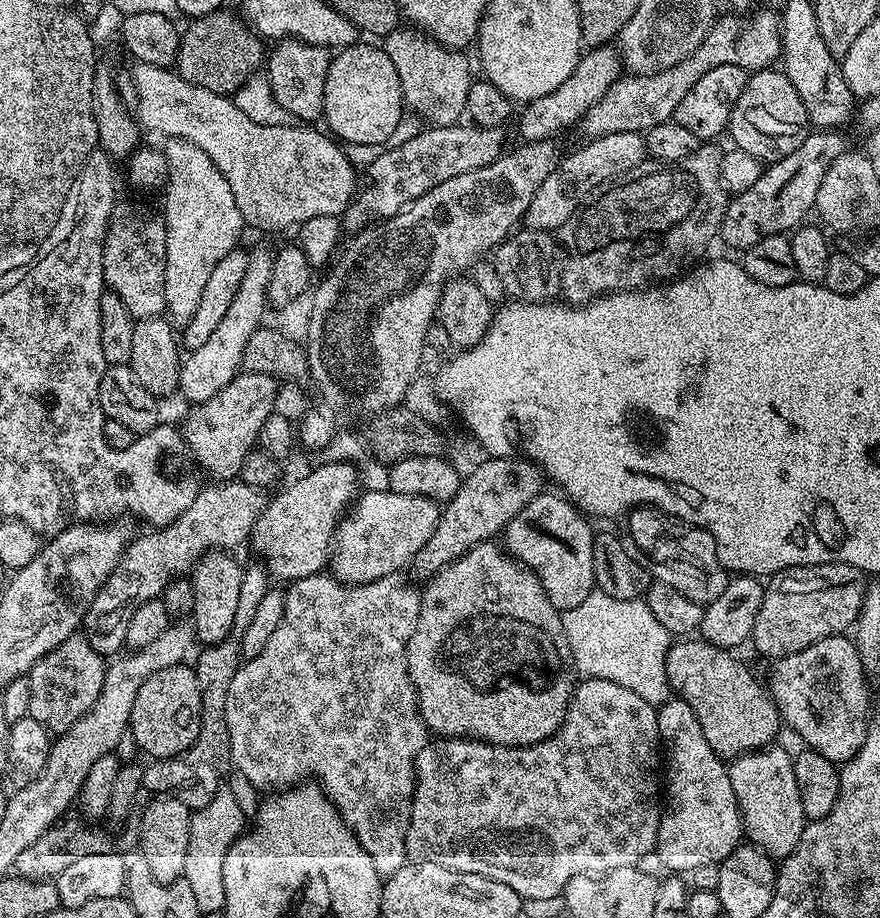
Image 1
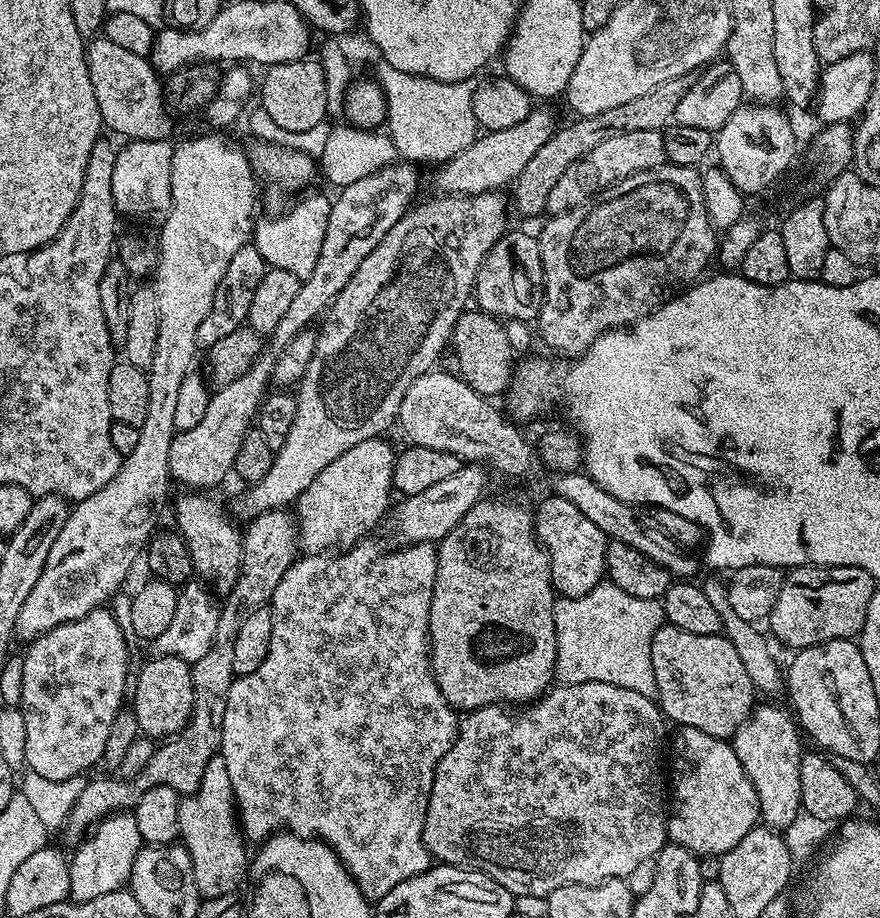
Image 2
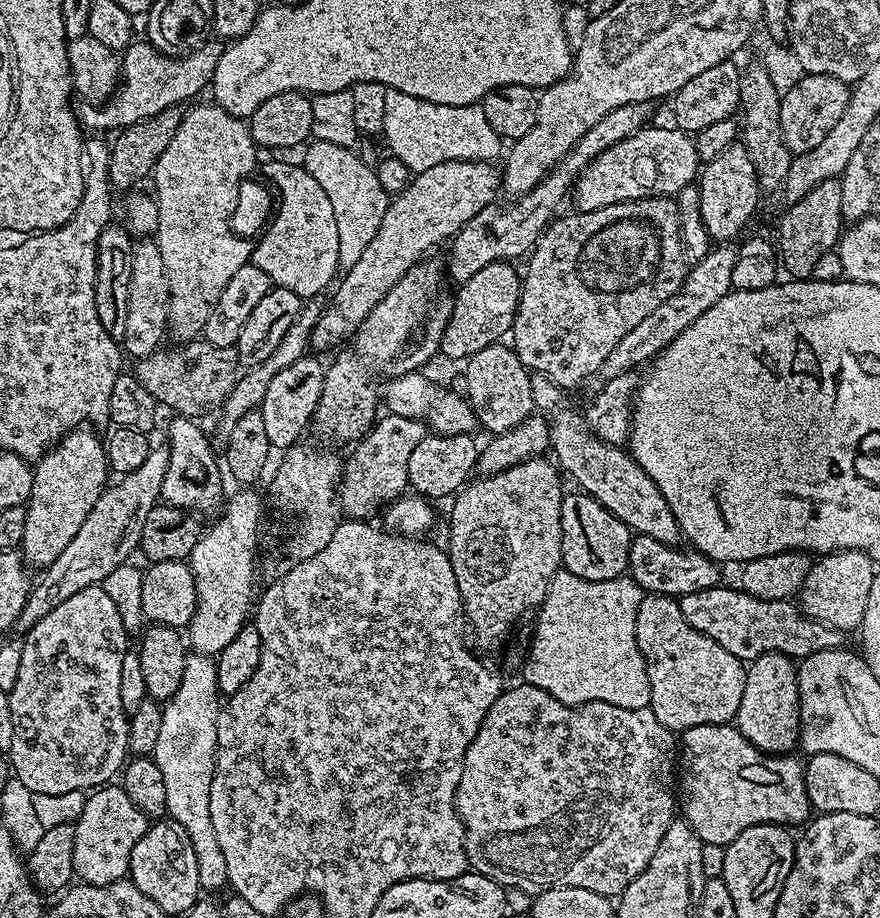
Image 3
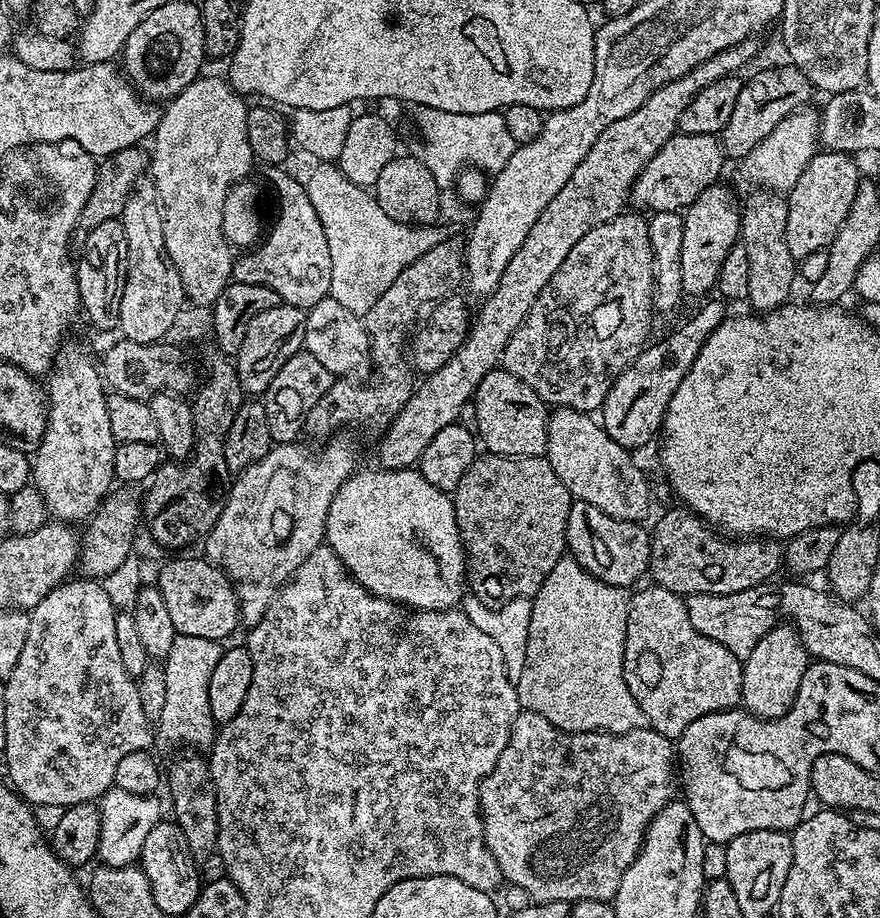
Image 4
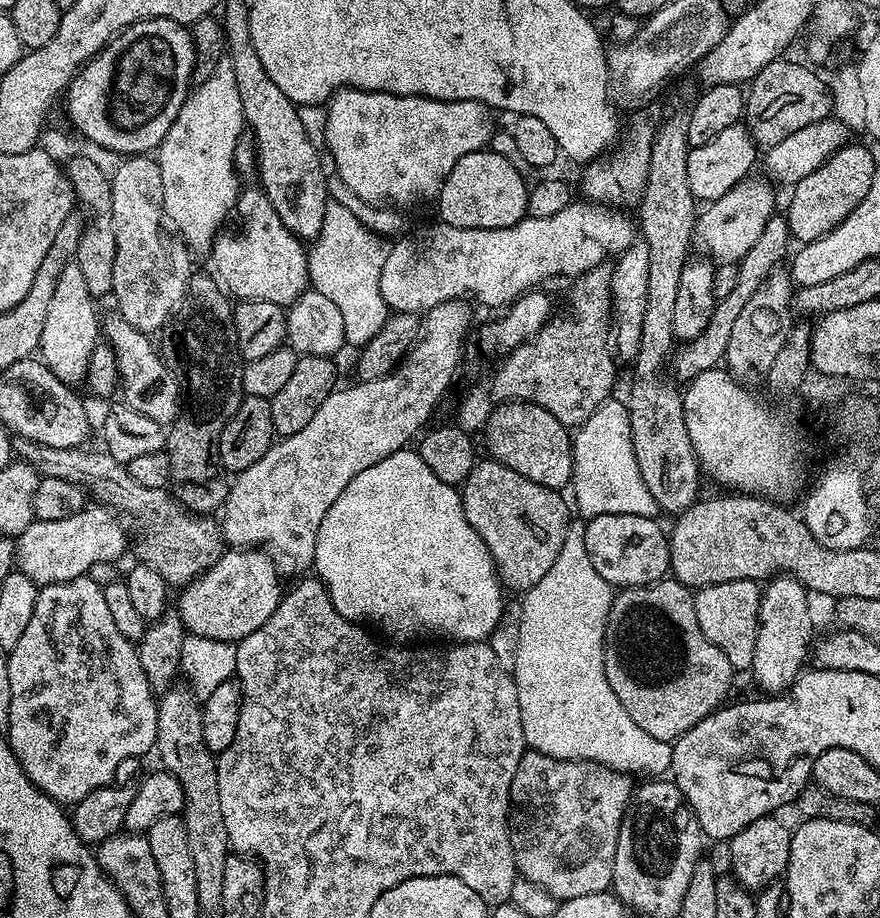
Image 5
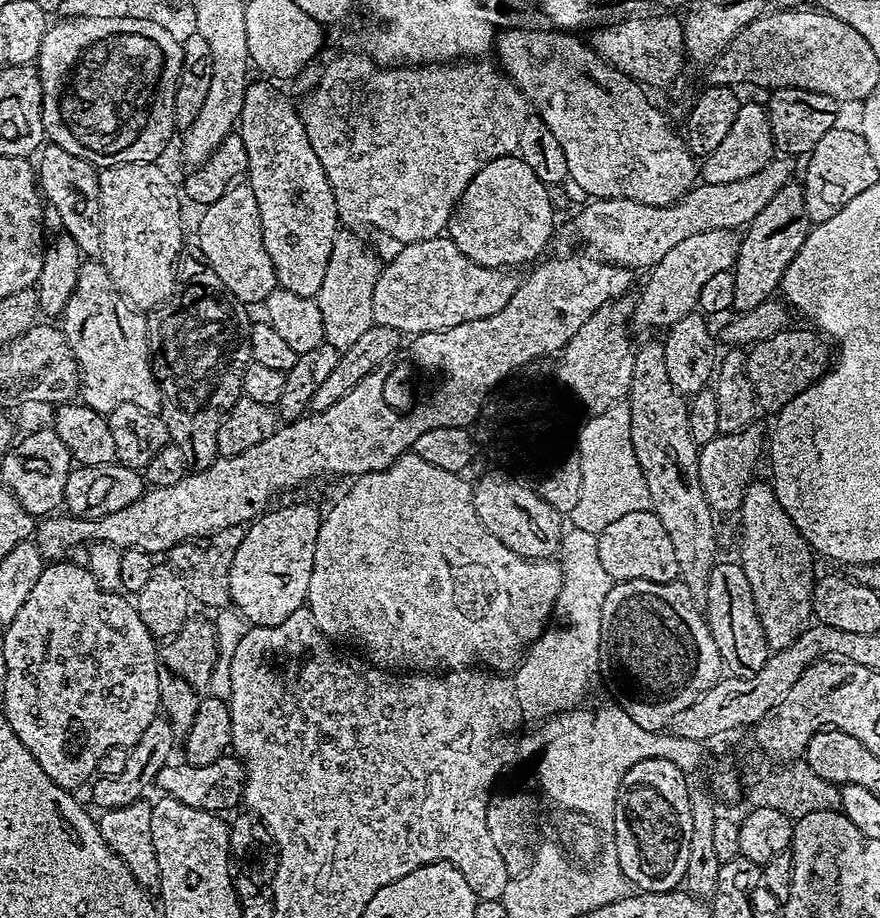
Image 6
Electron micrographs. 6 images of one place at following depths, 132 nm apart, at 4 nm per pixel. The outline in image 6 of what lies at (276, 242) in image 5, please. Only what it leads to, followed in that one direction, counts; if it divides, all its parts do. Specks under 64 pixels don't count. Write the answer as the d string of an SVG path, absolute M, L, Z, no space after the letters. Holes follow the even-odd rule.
M237 182L218 202L207 205L200 216L200 252L209 268L222 278L222 286L234 294L245 306L263 305L268 295L278 287L276 283L276 271L274 262L270 260L270 254L266 252L264 239L262 238L262 218L258 214L258 202L254 198L254 190L247 182Z

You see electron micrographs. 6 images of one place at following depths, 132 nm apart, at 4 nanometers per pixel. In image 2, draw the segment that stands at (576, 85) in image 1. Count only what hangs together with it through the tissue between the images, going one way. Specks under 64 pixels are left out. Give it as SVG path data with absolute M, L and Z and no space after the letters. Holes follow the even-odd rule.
M536 106L518 126L509 126L506 130L494 130L478 135L472 145L466 146L437 169L439 172L436 184L440 188L438 190L445 195L473 196L483 192L495 192L511 185L516 176L522 174L526 162L534 158L534 153L551 138L557 127L555 114L548 108Z

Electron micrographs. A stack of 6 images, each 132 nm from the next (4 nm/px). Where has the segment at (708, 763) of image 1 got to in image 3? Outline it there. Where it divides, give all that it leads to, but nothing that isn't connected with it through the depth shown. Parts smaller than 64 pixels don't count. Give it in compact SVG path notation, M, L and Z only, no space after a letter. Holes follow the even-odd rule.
M707 724L687 728L682 733L682 751L678 756L678 796L682 801L683 819L692 827L694 834L698 834L705 844L727 846L734 838L738 838L738 834L742 834L742 830L755 824L803 825L809 819L810 808L802 802L801 787L780 786L779 770L764 768L759 755L752 754L749 760L728 760L728 730L730 732L728 724Z

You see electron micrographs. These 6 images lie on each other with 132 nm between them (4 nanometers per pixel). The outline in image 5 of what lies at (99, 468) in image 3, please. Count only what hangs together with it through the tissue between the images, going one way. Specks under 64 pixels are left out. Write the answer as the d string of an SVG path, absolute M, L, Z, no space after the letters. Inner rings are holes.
M74 262L68 264L66 270L62 270L62 278L58 278L58 287L50 301L38 356L57 378L69 386L79 385L79 380L81 383L87 377L92 351L102 336L102 320L100 324L96 304L82 270L78 270Z

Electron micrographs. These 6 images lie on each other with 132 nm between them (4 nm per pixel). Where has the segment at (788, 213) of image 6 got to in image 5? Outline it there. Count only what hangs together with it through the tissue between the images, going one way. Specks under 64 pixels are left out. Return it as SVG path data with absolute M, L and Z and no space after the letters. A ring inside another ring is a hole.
M780 214L772 215L770 222L766 222L766 230L762 230L762 238L758 238L758 242L754 242L754 246L750 246L748 253L738 261L738 286L734 286L734 290L726 294L726 298L716 301L716 309L706 330L702 330L698 338L681 343L675 349L670 360L670 368L671 371L672 368L676 371L677 381L690 382L698 374L717 367L724 360L726 350L730 346L730 334L734 331L734 325L741 316L746 302L750 302L750 294L760 289L768 275L783 265L780 263L783 262L784 255L788 252L788 244L790 245L790 233L787 219Z

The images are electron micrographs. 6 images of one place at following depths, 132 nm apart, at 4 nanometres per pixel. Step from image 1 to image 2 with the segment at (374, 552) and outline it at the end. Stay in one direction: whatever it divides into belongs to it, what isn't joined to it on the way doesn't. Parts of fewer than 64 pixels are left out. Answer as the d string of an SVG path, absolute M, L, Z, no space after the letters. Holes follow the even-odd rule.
M468 462L460 467L458 474L450 474L442 482L422 490L422 494L405 496L396 508L396 528L405 545L439 542L444 539L464 515L485 495L484 472L479 463Z

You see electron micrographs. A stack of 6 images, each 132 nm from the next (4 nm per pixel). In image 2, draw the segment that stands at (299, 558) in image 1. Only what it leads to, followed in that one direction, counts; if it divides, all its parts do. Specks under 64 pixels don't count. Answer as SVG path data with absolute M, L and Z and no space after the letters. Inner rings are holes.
M377 438L358 442L358 446L346 450L346 454L334 458L297 498L294 505L296 534L299 547L305 553L324 554L340 545L351 546L367 537L368 531L383 518L388 499L394 496L392 471L397 457L386 441Z

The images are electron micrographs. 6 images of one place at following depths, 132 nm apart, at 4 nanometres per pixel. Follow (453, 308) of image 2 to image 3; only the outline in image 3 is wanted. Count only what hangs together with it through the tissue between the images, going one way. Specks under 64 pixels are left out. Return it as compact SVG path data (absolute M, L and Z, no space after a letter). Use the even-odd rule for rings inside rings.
M427 260L415 264L407 274L398 278L398 282L384 295L382 302L378 302L378 306L374 306L374 310L370 310L370 314L366 314L364 321L356 328L350 340L352 349L349 352L338 353L336 361L325 367L322 394L318 398L318 407L314 417L314 428L317 428L322 435L333 436L340 444L346 443L347 440L359 441L376 423L378 419L376 404L378 408L382 400L378 388L372 385L372 376L391 378L421 371L425 367L423 364L432 355L440 352L442 334L446 330L452 313L454 296L450 288L448 292L447 286L444 285L446 272L441 261L439 264L436 260Z

